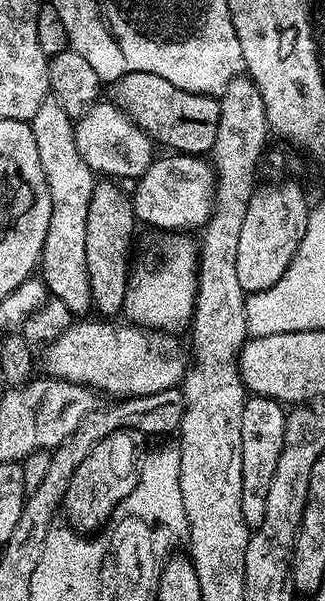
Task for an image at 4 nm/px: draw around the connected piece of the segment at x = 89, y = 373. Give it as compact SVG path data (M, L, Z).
M87 319L84 323L79 321L72 322L70 327L65 329L65 333L61 333L56 339L51 340L50 343L46 344L45 351L47 356L44 357L43 363L47 366L46 374L56 379L64 379L67 383L77 383L84 389L90 389L92 387L95 391L104 391L107 395L115 395L111 397L118 397L119 399L130 399L132 395L148 395L149 393L161 393L165 389L170 387L179 387L181 380L185 374L185 363L178 359L165 344L162 343L162 338L152 337L146 330L140 329L135 325L126 325L127 327L118 327L115 321L99 321L103 323L94 323L93 320Z

